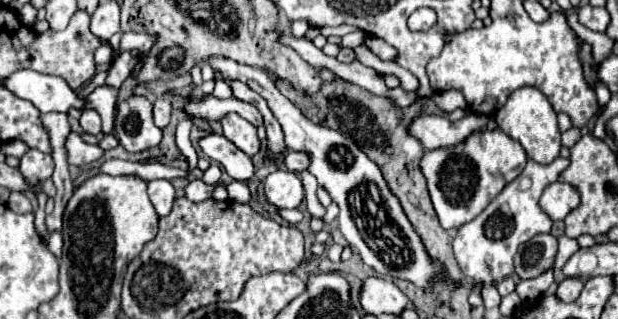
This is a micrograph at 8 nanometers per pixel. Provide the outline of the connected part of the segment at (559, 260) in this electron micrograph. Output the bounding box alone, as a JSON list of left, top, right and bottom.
[555,235,579,269]

